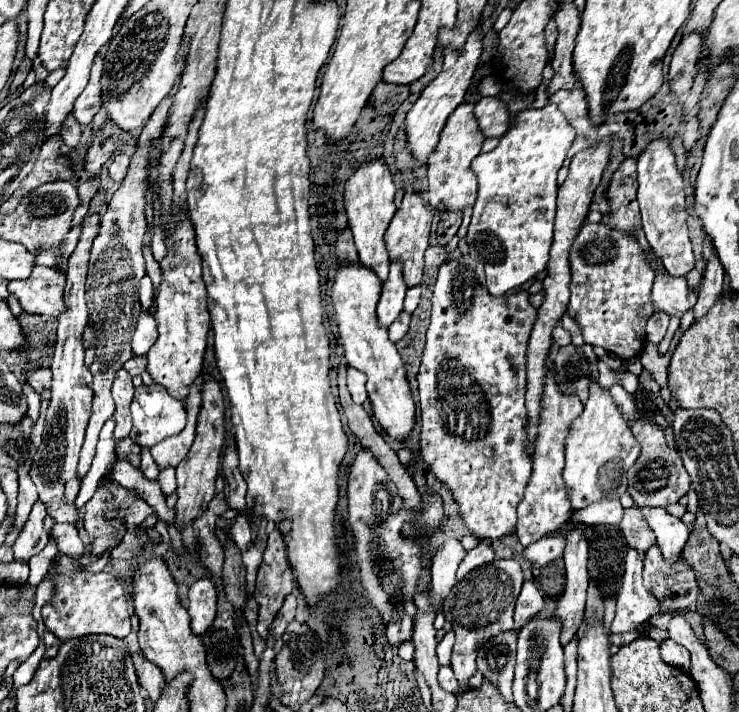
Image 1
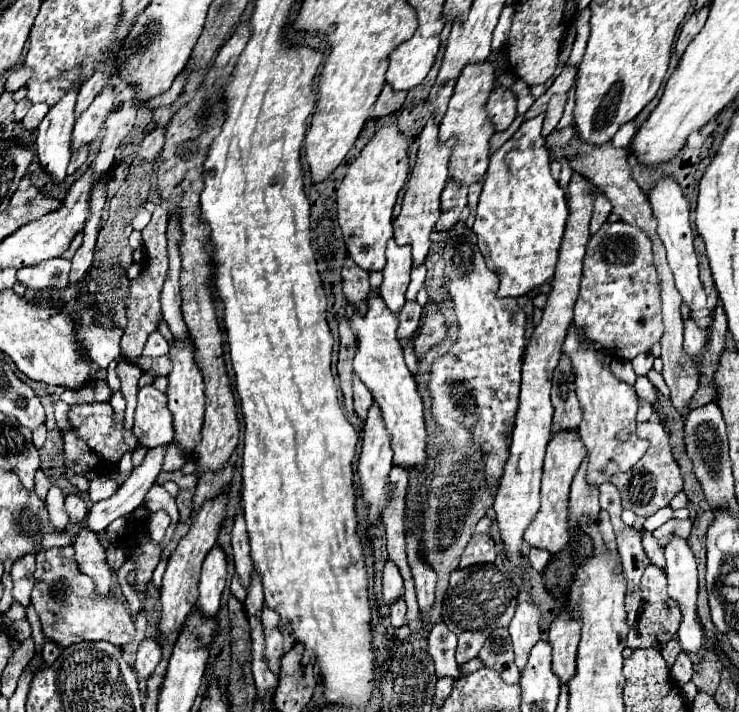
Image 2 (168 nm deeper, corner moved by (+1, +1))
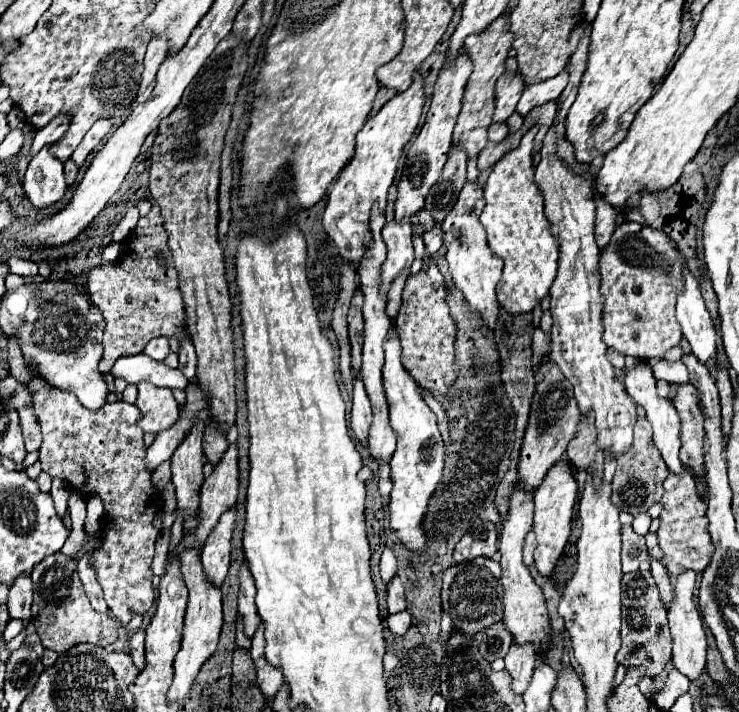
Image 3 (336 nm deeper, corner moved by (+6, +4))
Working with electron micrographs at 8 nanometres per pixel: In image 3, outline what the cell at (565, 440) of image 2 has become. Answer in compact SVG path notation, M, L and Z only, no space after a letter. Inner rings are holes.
M561 462L555 464L549 470L549 476L545 476L541 488L535 492L535 522L533 522L533 530L537 534L537 550L535 550L535 566L539 570L541 576L553 576L555 570L555 562L559 560L559 556L563 554L563 548L569 540L571 534L571 518L573 518L573 506L577 500L577 480L573 478L569 464Z

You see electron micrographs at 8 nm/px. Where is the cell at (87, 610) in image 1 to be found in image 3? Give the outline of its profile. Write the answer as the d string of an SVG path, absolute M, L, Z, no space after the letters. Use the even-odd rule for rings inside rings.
M55 552L47 556L43 564L37 564L31 578L33 578L33 590L35 590L31 620L45 648L61 654L81 642L95 644L101 648L107 648L115 642L119 624L109 614L99 614L91 608L89 598L85 596L83 584L77 576L77 562L73 558L61 552Z

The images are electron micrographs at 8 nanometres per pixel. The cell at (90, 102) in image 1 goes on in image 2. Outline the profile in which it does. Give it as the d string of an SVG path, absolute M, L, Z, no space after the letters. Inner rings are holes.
M106 85L94 97L90 107L76 119L74 133L72 133L72 149L78 149L84 143L90 145L100 135L102 123L104 123L108 111L110 111L112 103L114 103L114 87Z

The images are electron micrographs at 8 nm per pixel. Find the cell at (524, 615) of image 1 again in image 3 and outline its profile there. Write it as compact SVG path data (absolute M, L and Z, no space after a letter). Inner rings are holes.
M513 644L509 654L505 656L505 670L511 674L511 690L515 694L523 694L531 682L535 670L535 652L533 648Z

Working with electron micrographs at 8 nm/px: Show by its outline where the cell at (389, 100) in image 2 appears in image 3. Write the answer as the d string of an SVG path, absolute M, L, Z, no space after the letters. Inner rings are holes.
M381 88L381 90L377 92L377 98L375 98L375 104L373 104L371 116L373 116L373 114L377 114L377 112L383 108L383 104L385 104L387 100L391 100L393 96L395 96L395 90L393 90L393 88Z

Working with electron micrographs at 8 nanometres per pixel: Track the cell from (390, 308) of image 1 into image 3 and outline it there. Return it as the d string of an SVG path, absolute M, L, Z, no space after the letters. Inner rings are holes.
M393 220L383 228L383 240L387 244L387 260L381 268L381 294L387 294L393 278L411 266L413 262L413 242L411 242L413 222Z

